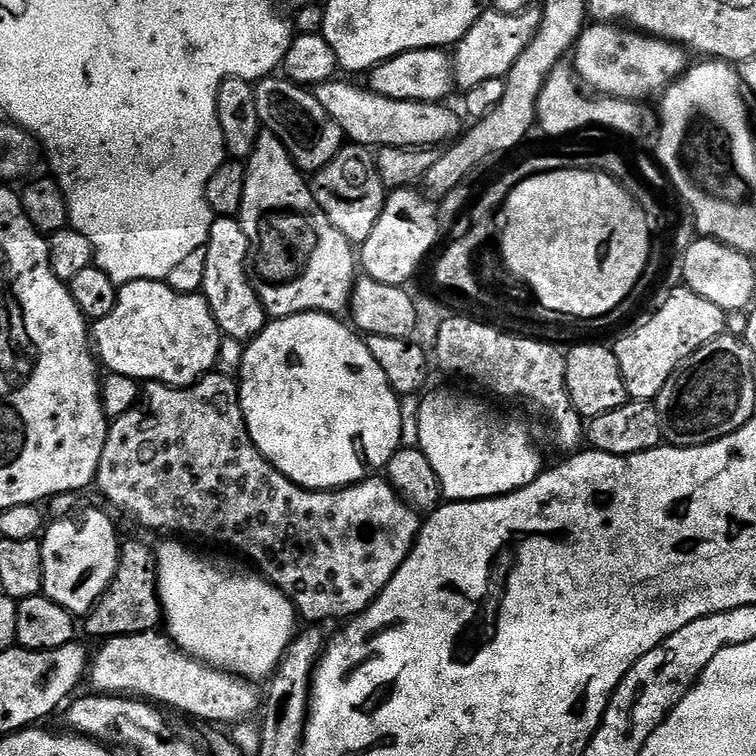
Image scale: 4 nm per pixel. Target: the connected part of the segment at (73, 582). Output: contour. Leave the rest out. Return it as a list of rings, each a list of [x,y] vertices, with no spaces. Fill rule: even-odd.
[[[88,512],[81,520],[60,520],[51,524],[47,525],[40,545],[44,567],[43,595],[58,602],[58,606],[73,616],[83,618],[99,602],[114,578],[120,561],[122,536],[116,533],[115,522],[104,512]]]

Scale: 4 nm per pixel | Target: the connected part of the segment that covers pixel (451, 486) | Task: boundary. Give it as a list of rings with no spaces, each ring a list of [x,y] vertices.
[[[432,392],[420,401],[418,410],[418,447],[430,458],[430,466],[434,466],[434,474],[438,474],[438,482],[443,499],[448,502],[467,502],[470,500],[490,500],[494,496],[506,496],[510,492],[517,492],[520,488],[530,486],[540,476],[542,465],[540,465],[540,452],[536,449],[536,444],[532,441],[532,432],[516,416],[503,416],[500,412],[495,412],[488,404],[483,404],[480,400],[475,400],[472,396],[459,396],[456,392]]]

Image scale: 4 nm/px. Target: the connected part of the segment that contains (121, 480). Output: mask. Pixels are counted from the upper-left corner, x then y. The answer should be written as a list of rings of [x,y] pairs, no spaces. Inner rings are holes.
[[[213,371],[203,376],[195,384],[187,388],[169,388],[167,384],[145,383],[142,388],[143,400],[137,403],[122,418],[111,421],[108,425],[106,446],[102,446],[102,462],[98,462],[95,487],[116,508],[121,508],[128,516],[133,516],[144,528],[152,532],[168,532],[164,534],[180,534],[201,536],[204,540],[213,540],[216,544],[225,544],[228,548],[237,548],[244,556],[249,556],[257,564],[259,575],[271,582],[275,588],[280,588],[282,594],[290,598],[296,607],[299,619],[304,622],[324,622],[320,620],[347,621],[360,612],[365,612],[376,601],[381,590],[394,578],[396,571],[406,562],[412,547],[420,536],[422,527],[421,513],[406,503],[392,485],[384,478],[369,478],[360,484],[352,484],[348,488],[338,488],[327,492],[313,492],[310,488],[303,488],[290,478],[286,478],[278,469],[262,455],[254,446],[240,409],[240,390],[237,381],[231,376],[224,376],[221,372]]]

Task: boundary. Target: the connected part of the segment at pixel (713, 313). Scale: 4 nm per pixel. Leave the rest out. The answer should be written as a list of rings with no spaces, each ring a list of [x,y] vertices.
[[[687,286],[679,287],[665,298],[664,305],[645,324],[618,337],[614,343],[618,370],[622,370],[622,382],[629,401],[655,401],[662,386],[666,386],[666,382],[672,379],[690,354],[725,335],[726,314],[722,309],[707,298],[702,298],[702,294],[694,294],[694,290]]]

